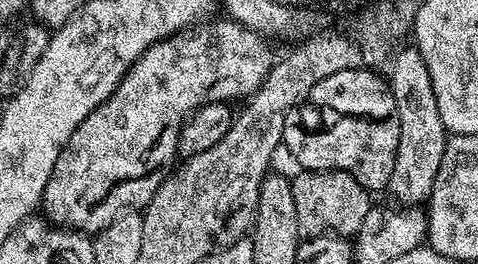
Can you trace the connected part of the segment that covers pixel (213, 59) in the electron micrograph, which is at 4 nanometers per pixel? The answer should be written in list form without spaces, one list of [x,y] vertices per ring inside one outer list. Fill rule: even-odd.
[[[210,19],[202,20],[190,28],[181,30],[180,33],[172,33],[167,39],[157,41],[153,44],[150,49],[129,68],[125,73],[125,77],[119,83],[119,87],[115,87],[113,94],[109,96],[102,105],[95,107],[95,111],[91,111],[87,115],[87,119],[83,119],[83,123],[79,123],[79,127],[75,127],[75,135],[71,135],[71,139],[67,139],[63,151],[59,151],[59,159],[55,159],[55,171],[51,171],[51,179],[45,188],[43,213],[53,224],[75,229],[77,232],[86,235],[96,235],[100,233],[102,229],[106,229],[121,213],[132,210],[134,207],[144,207],[148,205],[149,201],[155,195],[155,191],[164,183],[165,178],[169,176],[171,170],[174,168],[175,162],[178,160],[177,140],[179,139],[179,131],[183,127],[186,119],[188,119],[199,106],[206,105],[212,101],[233,103],[236,97],[248,99],[252,97],[255,90],[264,83],[265,76],[271,71],[275,60],[273,49],[269,46],[272,44],[270,44],[266,38],[240,25],[237,21],[230,19],[222,19],[223,21],[209,20]]]

